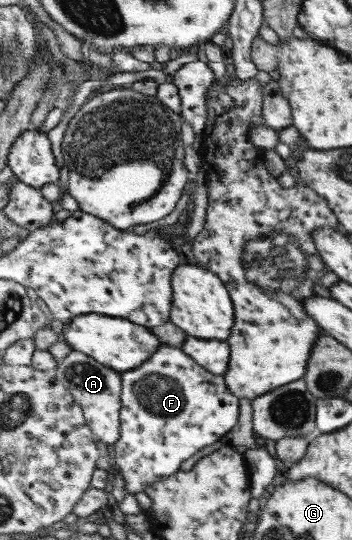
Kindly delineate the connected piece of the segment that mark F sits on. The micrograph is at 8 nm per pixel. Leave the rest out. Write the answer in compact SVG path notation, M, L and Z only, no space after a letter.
M162 344L156 353L147 361L142 363L140 367L120 373L123 379L122 388L122 409L121 409L121 438L114 444L116 470L120 472L124 479L125 492L134 494L144 491L144 488L150 484L156 483L158 480L176 475L186 465L190 464L191 457L194 457L200 449L204 447L214 448L218 442L228 431L232 431L238 425L238 417L240 417L240 398L234 395L227 386L223 375L216 375L214 372L208 371L196 360L188 355L181 347L171 346L170 344Z

